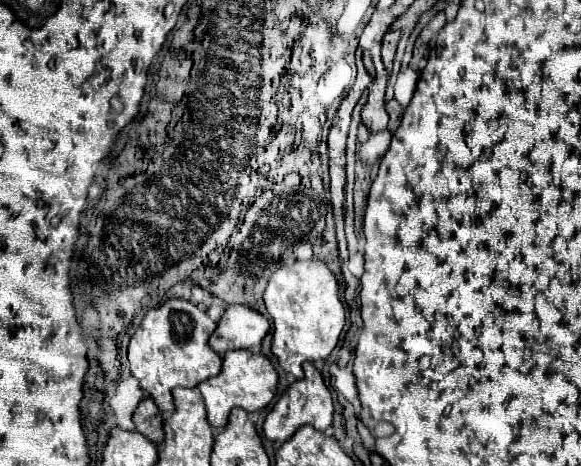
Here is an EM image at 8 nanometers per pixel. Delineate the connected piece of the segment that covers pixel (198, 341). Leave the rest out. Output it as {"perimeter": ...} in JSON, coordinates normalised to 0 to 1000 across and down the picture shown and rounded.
{"perimeter":[[[293,642],[282,655],[258,663],[248,676],[244,697],[224,723],[224,796],[238,813],[241,830],[255,839],[279,886],[299,882],[299,830],[337,830],[344,818],[355,818],[358,809],[379,800],[382,766],[358,740],[358,723],[368,715],[368,706],[372,693],[337,655],[317,642]]]}

